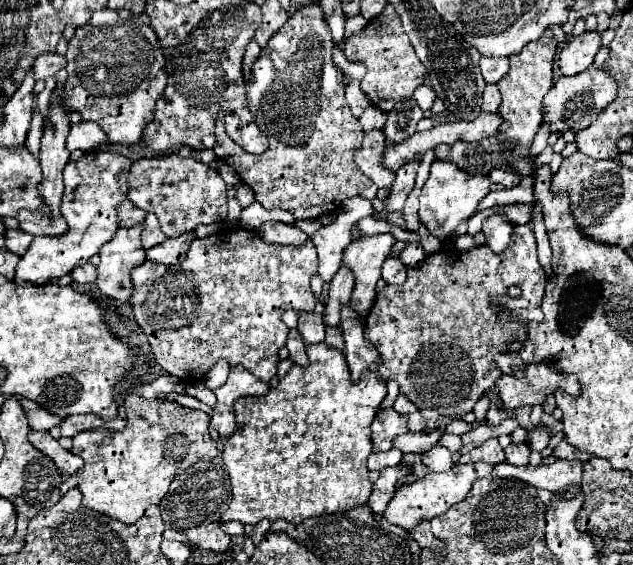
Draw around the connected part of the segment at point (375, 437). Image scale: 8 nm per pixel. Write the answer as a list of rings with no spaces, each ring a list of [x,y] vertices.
[[[392,407],[380,411],[372,423],[372,451],[388,451],[394,443],[394,437],[408,431],[406,423],[406,415],[396,413]]]

